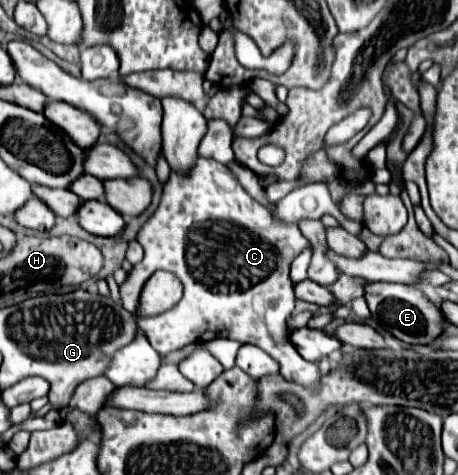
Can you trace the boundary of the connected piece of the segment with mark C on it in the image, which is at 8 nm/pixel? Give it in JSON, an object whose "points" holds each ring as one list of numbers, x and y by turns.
{"points":[[198,158,198,164,190,176,180,176,172,172,168,184,164,186,164,194,156,212,140,228,136,240,144,248,144,258,136,266,132,266,124,284,120,286,120,298,126,310,130,312,136,310,138,294,144,282,156,270,174,272,184,284,184,296,174,308,158,316,138,320,138,326,144,330,148,342,160,356,180,350,192,342,206,342,212,338,232,338,238,342,256,344,266,354,270,354,278,362,280,374,286,380,308,386,312,390,318,388,318,380,320,380,318,366,314,362,300,358,296,348,288,342,288,332,286,332,286,322,296,302,290,280,290,264,302,250,312,248,312,244,302,236,296,224,286,224,276,220,268,208,264,208,252,196,248,196,248,192,240,186,238,178,228,166,206,158]]}

